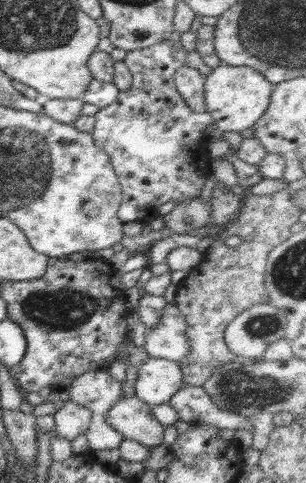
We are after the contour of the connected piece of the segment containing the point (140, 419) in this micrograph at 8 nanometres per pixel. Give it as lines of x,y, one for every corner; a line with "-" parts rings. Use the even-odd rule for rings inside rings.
123,396
107,410
107,424
113,426
125,439
149,447
161,445
165,427
153,418
151,408
151,404
136,396

